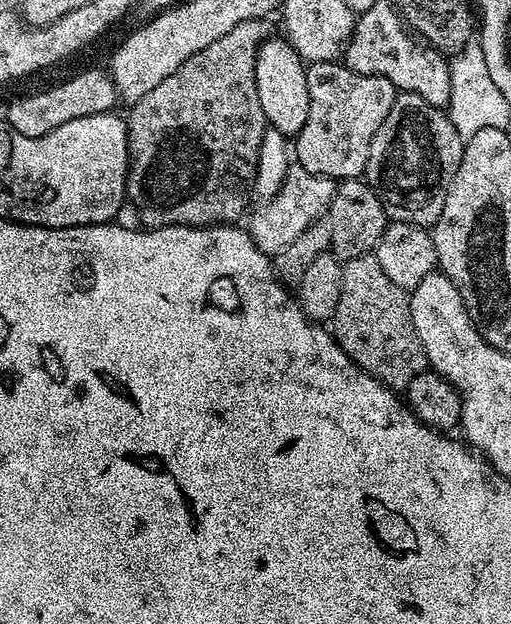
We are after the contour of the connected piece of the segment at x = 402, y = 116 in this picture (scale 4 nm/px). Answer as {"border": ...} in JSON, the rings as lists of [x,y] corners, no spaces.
{"border":[[[399,91],[395,95],[392,110],[388,110],[388,118],[380,122],[380,130],[376,130],[376,138],[372,138],[370,157],[364,173],[366,183],[380,198],[391,221],[419,224],[425,229],[429,229],[437,222],[440,210],[444,210],[444,198],[448,194],[448,186],[460,166],[463,143],[456,126],[443,109],[426,102],[416,93]]]}

